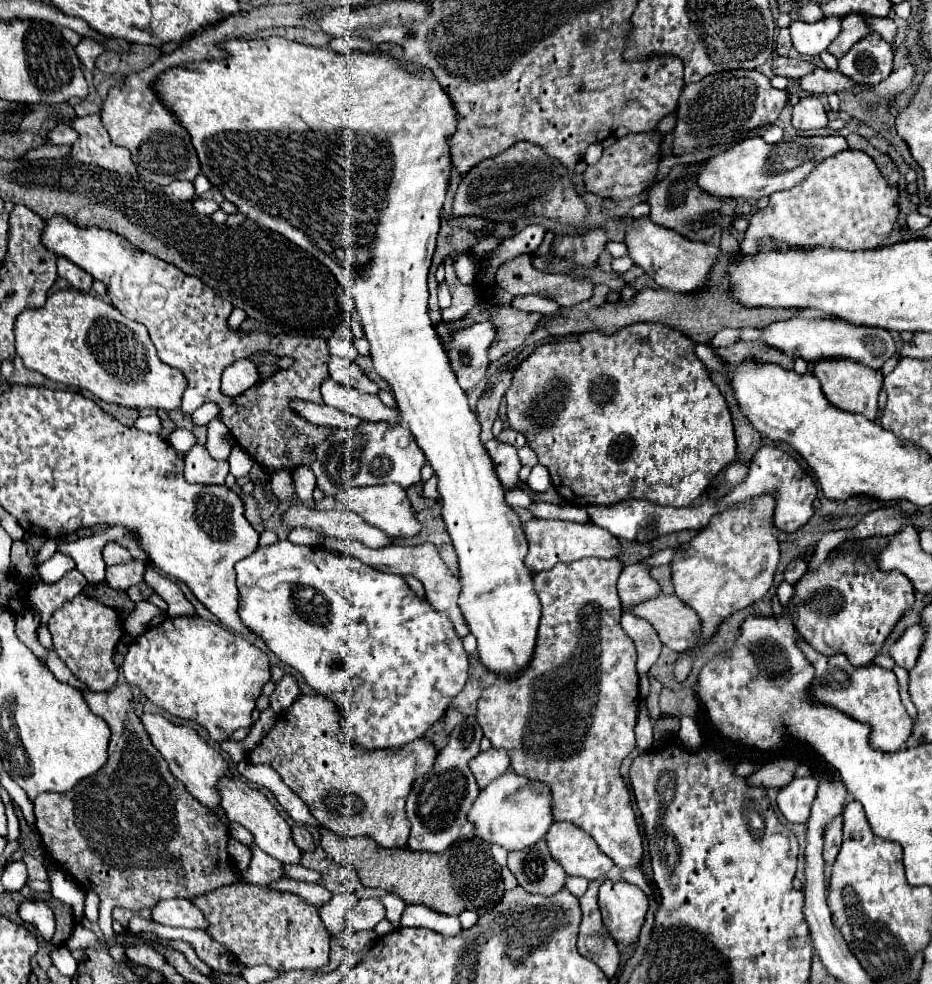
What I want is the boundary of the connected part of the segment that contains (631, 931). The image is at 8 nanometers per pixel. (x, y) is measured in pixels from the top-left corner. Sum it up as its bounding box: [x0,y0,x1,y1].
[598,879,648,945]

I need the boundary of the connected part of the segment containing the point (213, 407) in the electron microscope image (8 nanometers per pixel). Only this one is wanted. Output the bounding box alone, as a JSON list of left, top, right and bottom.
[192,403,220,425]

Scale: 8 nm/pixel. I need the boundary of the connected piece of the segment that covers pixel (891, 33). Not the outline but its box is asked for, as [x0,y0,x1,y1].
[864,15,898,43]

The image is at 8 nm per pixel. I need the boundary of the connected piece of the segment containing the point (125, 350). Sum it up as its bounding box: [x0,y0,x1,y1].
[14,289,188,411]

